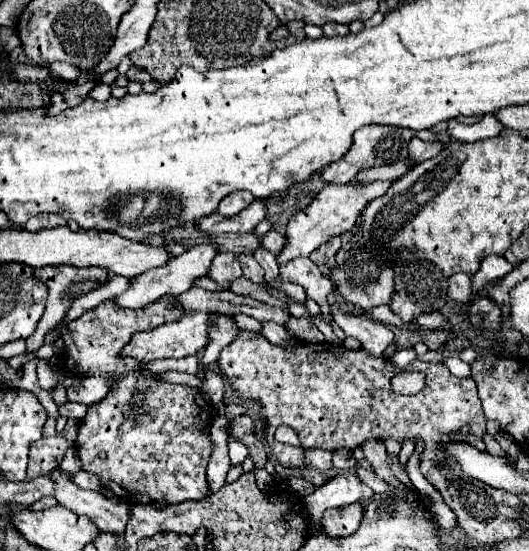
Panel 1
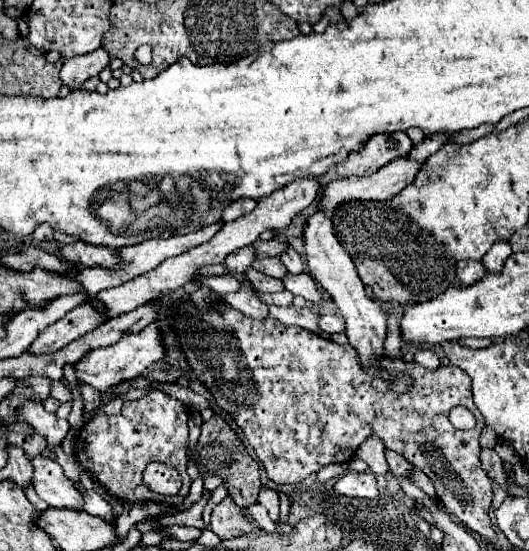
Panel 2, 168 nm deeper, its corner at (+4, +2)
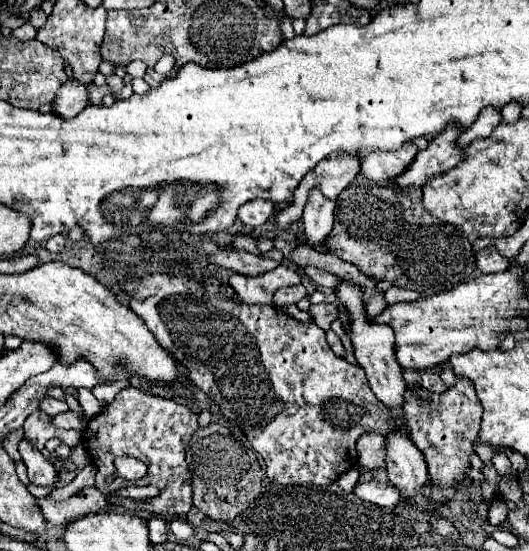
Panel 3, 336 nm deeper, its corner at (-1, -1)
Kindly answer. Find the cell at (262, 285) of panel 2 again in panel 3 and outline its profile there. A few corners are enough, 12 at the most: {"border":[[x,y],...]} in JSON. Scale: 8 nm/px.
{"border":[[303,284],[279,288],[273,294],[275,306],[297,304],[307,296]]}

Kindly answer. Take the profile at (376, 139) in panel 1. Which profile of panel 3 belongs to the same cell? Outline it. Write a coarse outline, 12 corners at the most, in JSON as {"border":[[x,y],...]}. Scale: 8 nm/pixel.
{"border":[[419,148],[369,152],[361,176],[387,184],[411,166]]}

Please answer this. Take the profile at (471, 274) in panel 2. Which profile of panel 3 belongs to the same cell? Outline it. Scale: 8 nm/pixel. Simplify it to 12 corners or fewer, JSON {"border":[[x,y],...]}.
{"border":[[497,248],[477,252],[477,266],[483,274],[509,268],[509,260]]}

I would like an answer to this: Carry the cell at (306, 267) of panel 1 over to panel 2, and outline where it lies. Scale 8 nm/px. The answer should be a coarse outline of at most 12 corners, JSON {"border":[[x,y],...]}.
{"border":[[280,257],[256,259],[254,269],[284,279],[288,269]]}

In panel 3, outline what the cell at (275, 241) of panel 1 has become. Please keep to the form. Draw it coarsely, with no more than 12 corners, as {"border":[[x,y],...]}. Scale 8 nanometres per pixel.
{"border":[[305,268],[307,276],[323,288],[335,290],[341,284],[335,274]]}

